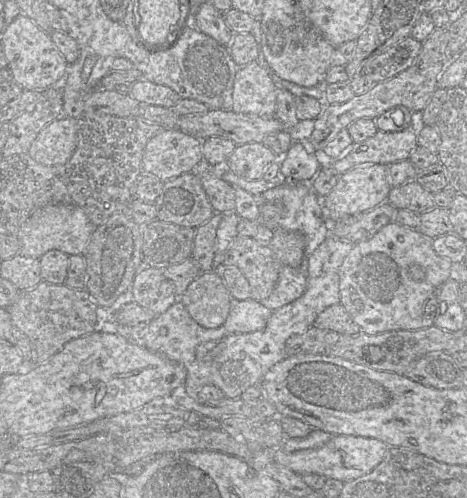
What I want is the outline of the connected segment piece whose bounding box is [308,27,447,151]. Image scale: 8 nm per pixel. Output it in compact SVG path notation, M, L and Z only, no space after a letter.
M436 28L422 43L414 63L396 76L377 83L366 93L355 95L342 104L325 105L322 113L314 121L314 130L308 139L315 151L323 149L335 136L360 118L377 119L384 112L396 106L404 106L411 112L423 111L437 89L437 79L445 69L442 56L445 28Z

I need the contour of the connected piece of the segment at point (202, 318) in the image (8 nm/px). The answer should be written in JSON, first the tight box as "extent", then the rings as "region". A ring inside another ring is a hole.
{"extent":[180,270,232,328],"region":[[[216,270],[201,273],[190,283],[180,300],[199,325],[218,328],[229,315],[232,296],[220,270]]]}

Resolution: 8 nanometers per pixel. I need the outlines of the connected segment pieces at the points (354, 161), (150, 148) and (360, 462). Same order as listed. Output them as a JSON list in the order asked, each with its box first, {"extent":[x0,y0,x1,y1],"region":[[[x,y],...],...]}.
[{"extent":[332,126,418,174],"region":[[[412,126],[399,132],[378,130],[363,142],[353,142],[344,154],[333,160],[332,166],[343,174],[359,165],[391,165],[407,160],[418,146],[417,134]]]},{"extent":[142,128,203,181],"region":[[[165,128],[145,146],[142,173],[167,181],[186,172],[196,171],[203,163],[202,141],[177,128]]]},{"extent":[273,435,389,482],"region":[[[334,435],[326,444],[313,449],[286,453],[281,449],[273,450],[273,459],[298,475],[318,474],[342,482],[354,480],[371,472],[388,451],[389,446],[374,438],[353,435]]]}]

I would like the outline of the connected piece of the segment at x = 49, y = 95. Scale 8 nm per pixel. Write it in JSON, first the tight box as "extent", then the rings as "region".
{"extent":[2,89,62,158],"region":[[[44,89],[43,101],[23,112],[10,122],[9,136],[2,149],[3,158],[26,154],[39,131],[54,119],[62,116],[61,89]]]}

